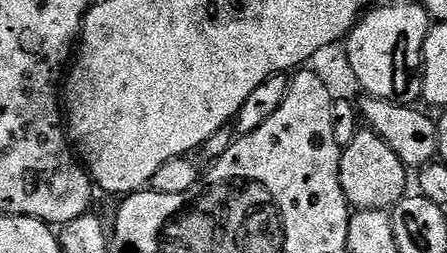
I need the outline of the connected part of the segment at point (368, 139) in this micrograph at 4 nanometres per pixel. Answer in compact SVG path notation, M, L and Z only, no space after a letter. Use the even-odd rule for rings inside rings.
M360 128L355 131L353 140L342 147L339 155L339 179L347 197L347 205L356 211L386 210L396 206L408 193L407 174L409 167L377 136L377 132Z

